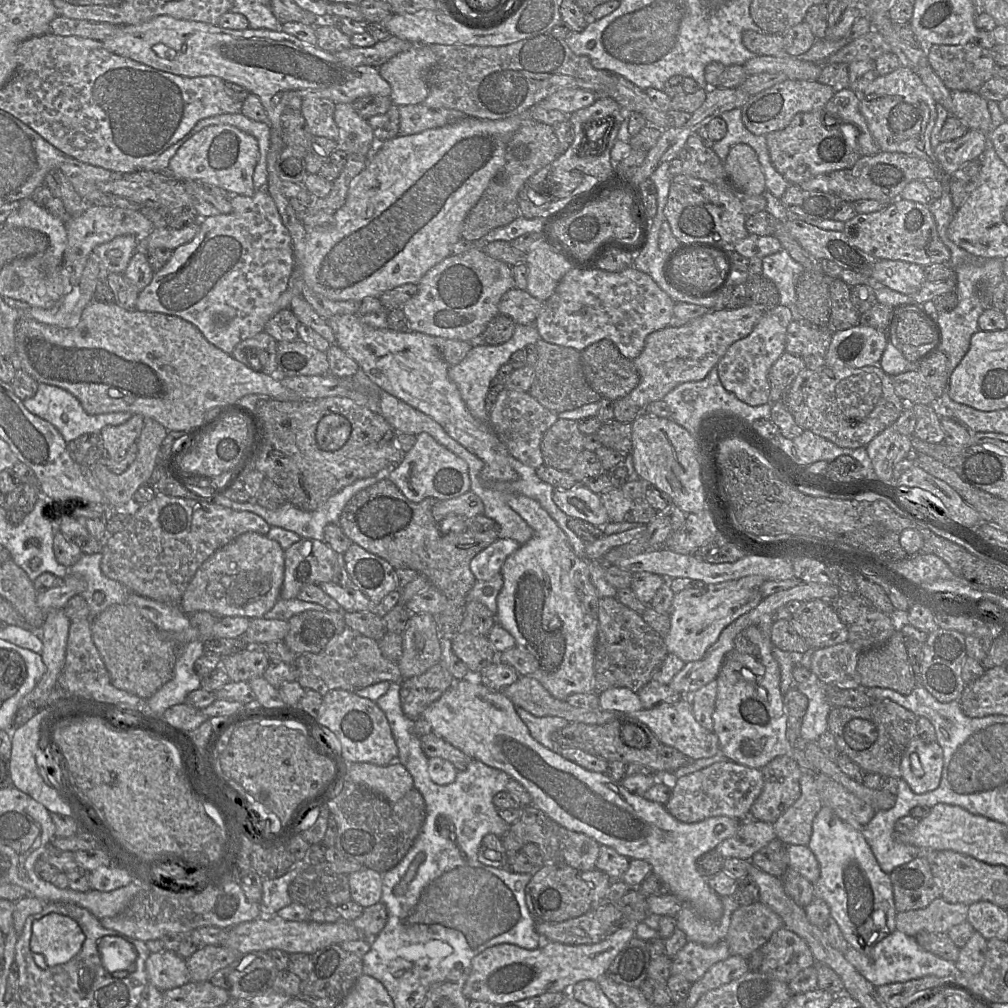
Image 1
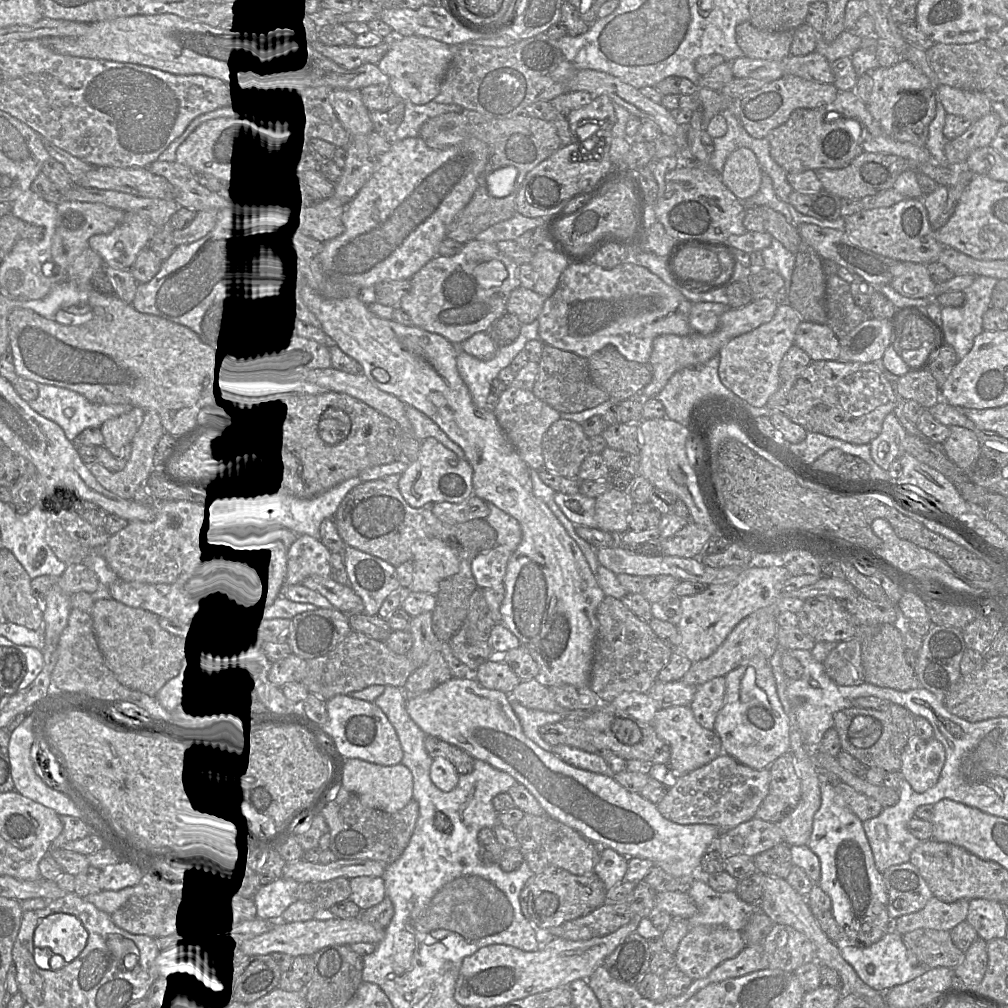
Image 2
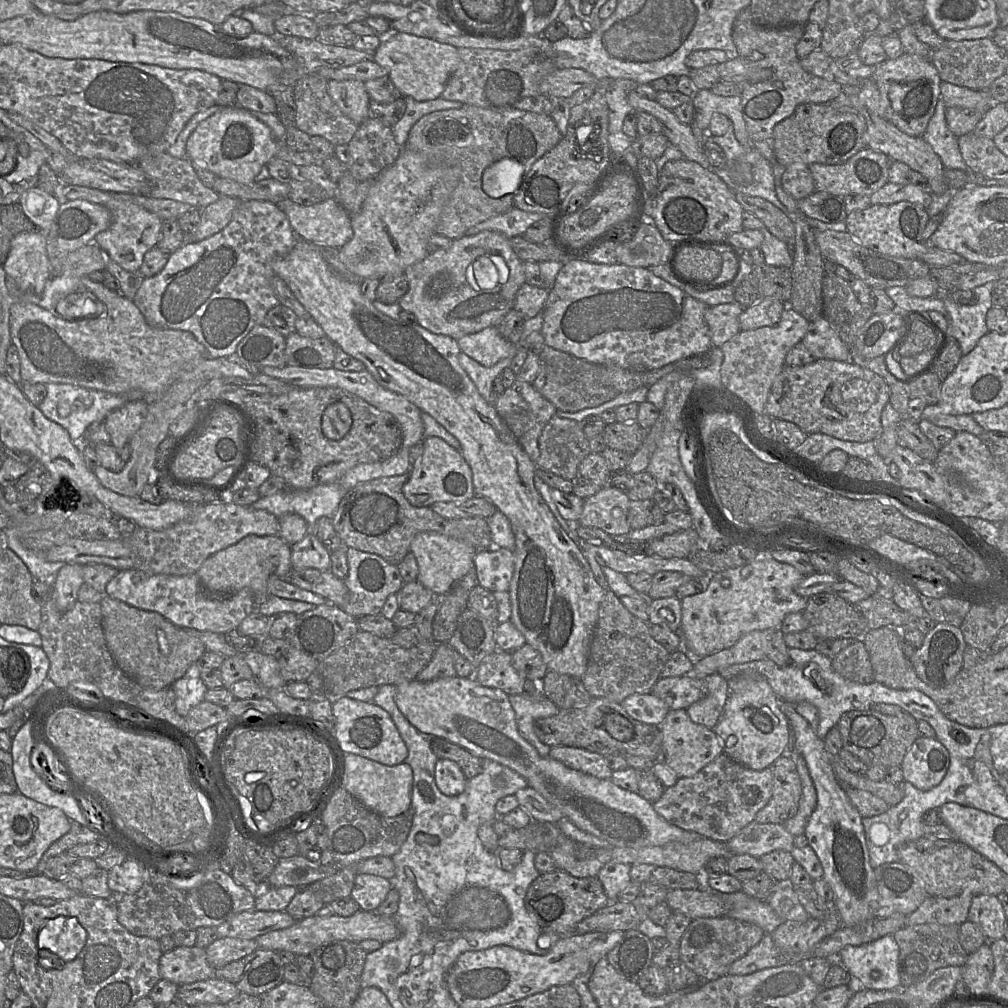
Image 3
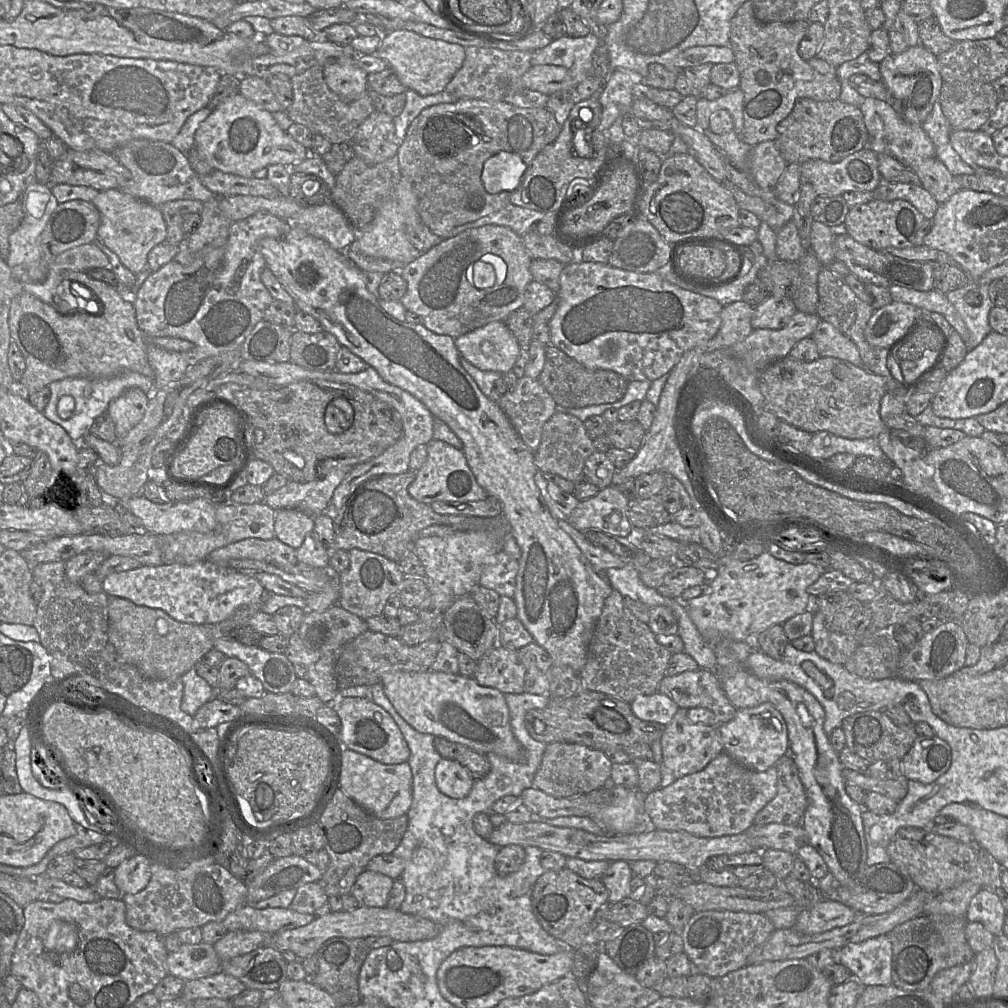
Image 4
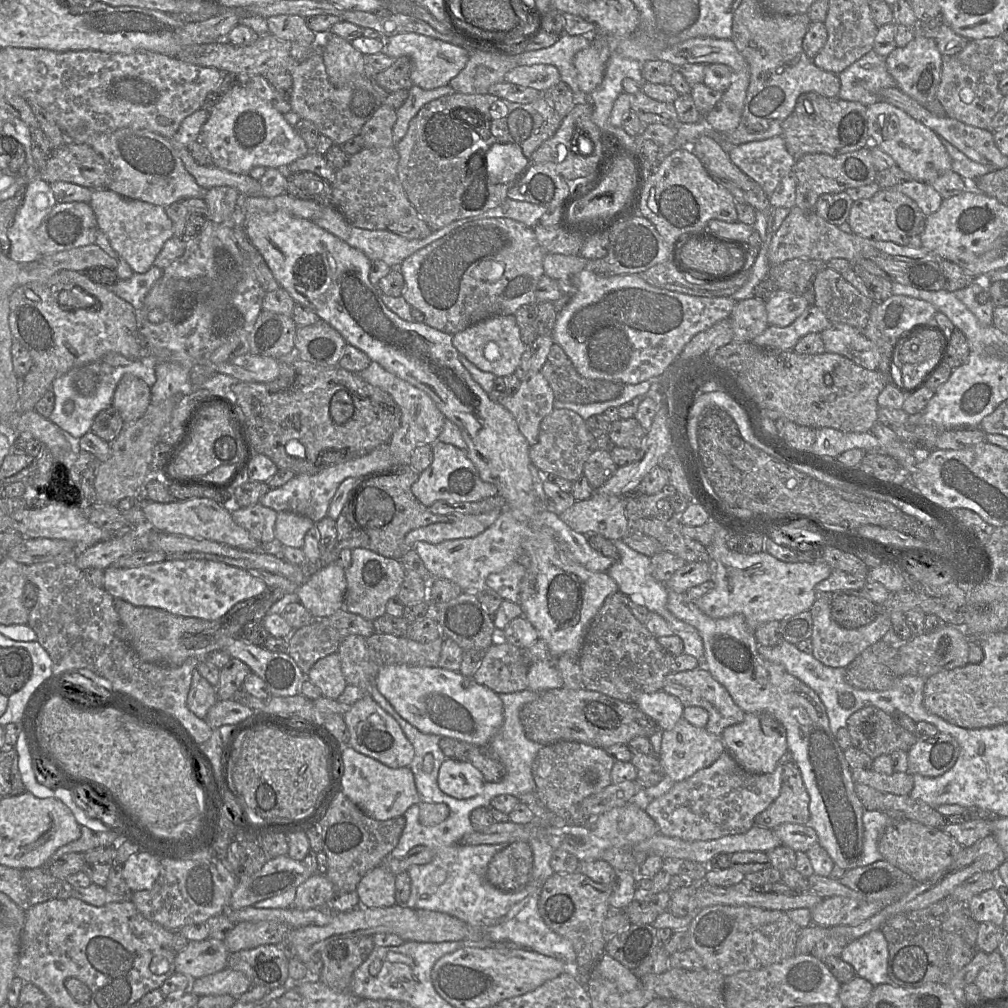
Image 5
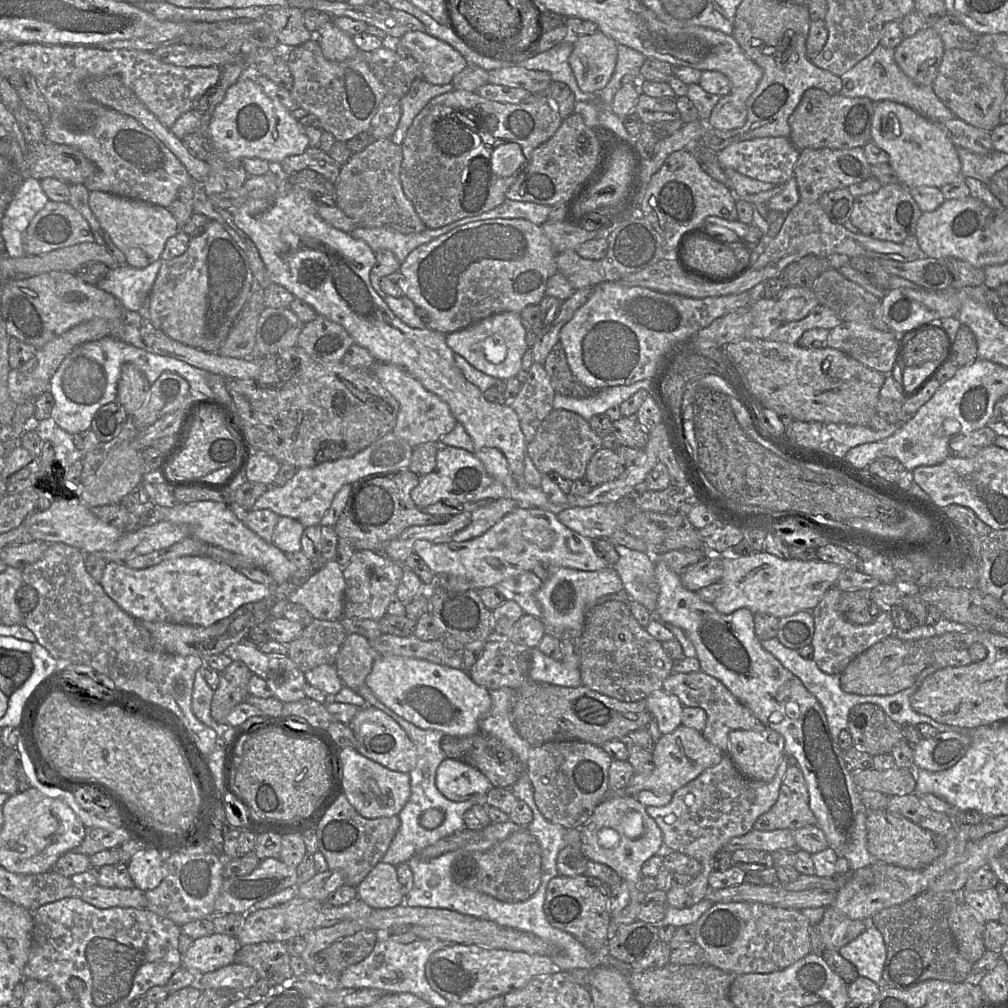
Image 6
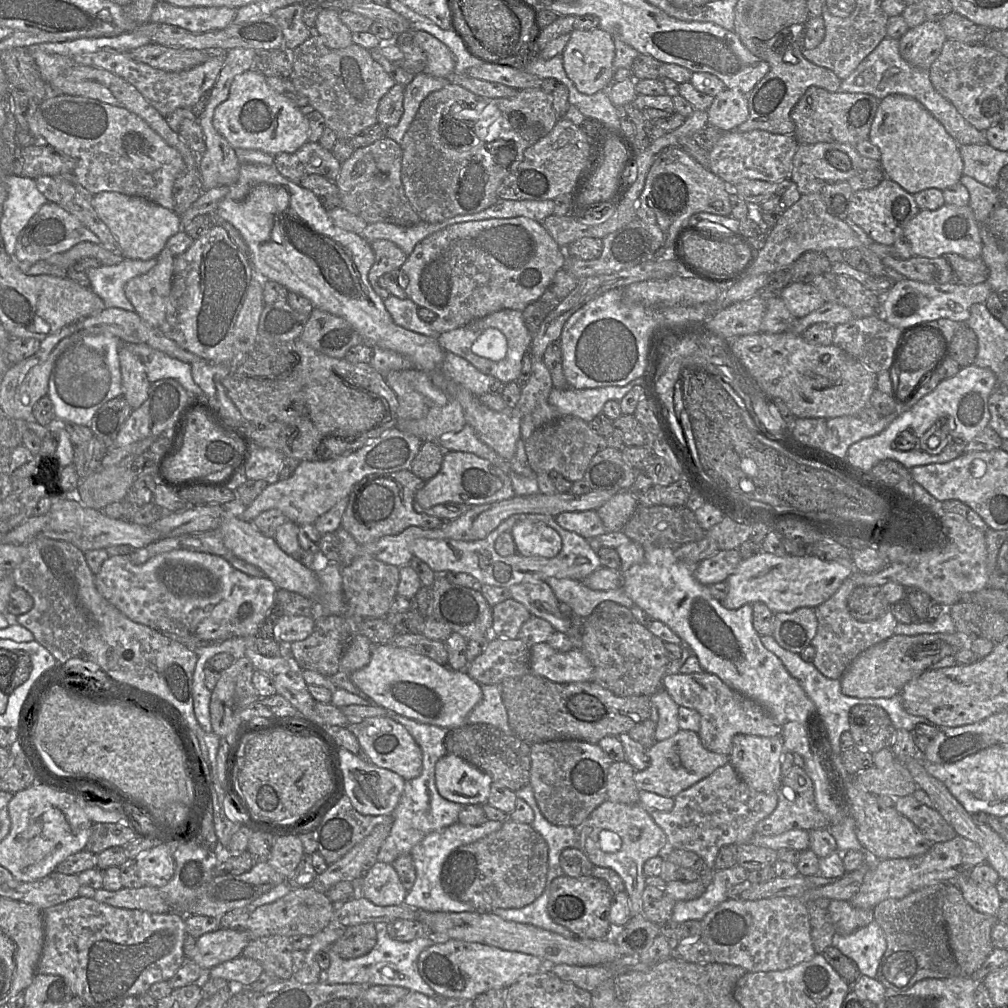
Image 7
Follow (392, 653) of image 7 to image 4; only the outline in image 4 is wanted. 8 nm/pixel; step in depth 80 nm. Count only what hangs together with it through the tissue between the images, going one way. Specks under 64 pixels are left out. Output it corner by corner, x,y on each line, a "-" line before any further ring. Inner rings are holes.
427,670
424,672
397,671
383,675
384,693
400,716
415,730
462,744
480,754
495,753
511,761
522,759
522,747
515,738
504,694
479,685
473,677

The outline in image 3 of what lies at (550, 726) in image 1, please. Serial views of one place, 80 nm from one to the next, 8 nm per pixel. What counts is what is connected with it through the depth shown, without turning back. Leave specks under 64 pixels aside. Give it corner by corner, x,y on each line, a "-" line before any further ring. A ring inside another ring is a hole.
529,693
509,695
510,704
515,712
520,735
529,742
542,757
547,757
551,747
543,744
533,730
536,719
554,716
560,710
544,695

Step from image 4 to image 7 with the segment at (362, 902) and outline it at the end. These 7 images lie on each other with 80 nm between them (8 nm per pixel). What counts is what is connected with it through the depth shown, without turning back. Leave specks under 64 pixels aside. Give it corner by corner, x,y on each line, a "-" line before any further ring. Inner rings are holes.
375,862
363,875
362,881
352,881
358,882
358,895
369,900
376,906
388,907
388,906
398,906
404,904
405,897
408,891
404,888
403,884
400,881
400,878
394,869
394,867
390,864

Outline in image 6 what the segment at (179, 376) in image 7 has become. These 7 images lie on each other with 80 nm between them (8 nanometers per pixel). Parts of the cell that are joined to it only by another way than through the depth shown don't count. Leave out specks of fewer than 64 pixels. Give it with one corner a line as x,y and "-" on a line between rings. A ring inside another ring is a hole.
151,352
147,353
150,354
145,354
145,356
140,357
152,363
161,363
160,367
153,367
153,370
149,370
154,381
156,381
165,371
174,372
188,381
191,392
196,396
213,396
213,392
207,384
207,375
210,374
210,372
172,357
162,356

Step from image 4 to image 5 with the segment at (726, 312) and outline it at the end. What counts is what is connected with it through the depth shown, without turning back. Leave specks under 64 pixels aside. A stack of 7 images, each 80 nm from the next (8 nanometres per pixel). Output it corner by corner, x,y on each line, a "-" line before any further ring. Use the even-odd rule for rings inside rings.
756,297
737,301
730,315
732,342
751,342
769,326
766,303

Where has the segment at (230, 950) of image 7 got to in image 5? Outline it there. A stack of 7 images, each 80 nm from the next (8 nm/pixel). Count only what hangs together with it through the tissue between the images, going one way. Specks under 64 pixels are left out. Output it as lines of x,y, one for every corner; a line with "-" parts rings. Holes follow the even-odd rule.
207,938
189,941
188,945
176,954
176,972
195,980
227,968
229,956
230,951
224,940

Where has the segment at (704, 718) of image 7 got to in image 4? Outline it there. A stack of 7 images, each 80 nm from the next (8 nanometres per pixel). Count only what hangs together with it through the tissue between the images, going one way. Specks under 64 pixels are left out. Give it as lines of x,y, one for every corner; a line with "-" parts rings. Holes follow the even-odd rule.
699,668
665,676
658,692
671,698
681,709
709,709
715,715
716,727
729,722
737,712
716,675
707,669

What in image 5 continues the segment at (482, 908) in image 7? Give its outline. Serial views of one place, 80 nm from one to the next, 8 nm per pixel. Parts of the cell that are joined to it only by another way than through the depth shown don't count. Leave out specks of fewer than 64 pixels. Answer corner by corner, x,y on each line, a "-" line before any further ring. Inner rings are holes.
513,842
494,855
488,865
487,880
499,890
518,892
530,880
533,861
528,842

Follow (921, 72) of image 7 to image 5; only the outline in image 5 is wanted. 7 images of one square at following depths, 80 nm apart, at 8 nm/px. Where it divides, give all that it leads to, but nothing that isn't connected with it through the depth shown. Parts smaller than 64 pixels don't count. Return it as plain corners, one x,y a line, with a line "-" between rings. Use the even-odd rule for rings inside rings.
873,49
838,74
840,91
838,97
846,101
860,102
869,106
879,101
877,93
882,88
897,87
894,78
886,67
886,57
878,55

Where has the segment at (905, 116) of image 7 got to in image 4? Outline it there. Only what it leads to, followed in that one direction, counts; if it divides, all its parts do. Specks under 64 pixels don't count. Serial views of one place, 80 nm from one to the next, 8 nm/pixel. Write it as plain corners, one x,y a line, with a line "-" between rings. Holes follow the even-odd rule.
865,98
860,107
870,138
884,140
888,144
891,156
899,160
906,168
912,169
912,163
936,157
935,147
922,126
906,122
890,104
876,98

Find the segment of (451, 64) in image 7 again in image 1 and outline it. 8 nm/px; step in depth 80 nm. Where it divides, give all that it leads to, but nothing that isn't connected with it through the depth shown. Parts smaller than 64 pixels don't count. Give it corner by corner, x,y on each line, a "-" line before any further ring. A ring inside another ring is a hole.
413,44
378,67
380,75
391,87
393,105
420,104
428,96
425,75
437,61
430,45

